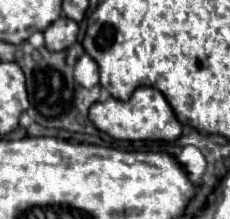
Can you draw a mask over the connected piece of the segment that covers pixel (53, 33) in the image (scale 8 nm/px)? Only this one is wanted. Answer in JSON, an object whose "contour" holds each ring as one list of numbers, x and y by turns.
{"contour":[[63,16,63,18,59,18,57,22,53,22,53,24,45,30,45,46,47,46,51,52,67,50,71,44,77,42,77,34,79,34,77,22]]}

